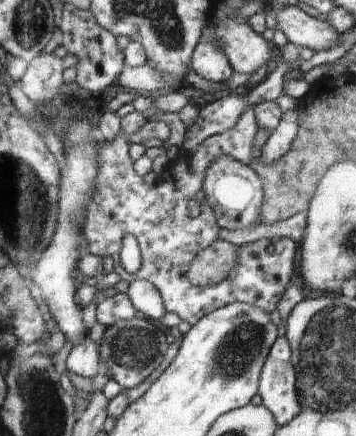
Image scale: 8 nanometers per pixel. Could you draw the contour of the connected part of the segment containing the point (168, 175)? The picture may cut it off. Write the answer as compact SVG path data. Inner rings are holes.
M252 104L246 105L230 129L205 139L193 154L180 147L178 160L167 166L153 187L147 187L134 171L127 153L128 135L124 130L121 129L111 140L100 137L97 145L95 197L94 202L85 207L83 227L89 253L98 257L111 255L113 270L124 281L151 281L161 295L165 311L177 313L181 321L192 326L211 311L234 302L252 304L271 314L294 275L295 241L290 238L260 238L239 247L232 275L218 285L195 286L187 278L196 254L219 241L218 232L221 230L203 196L205 171L214 158L223 155L249 165L252 141L259 128L253 107ZM194 197L201 202L200 215L195 218L190 217L187 207L188 201ZM126 233L134 235L141 251L140 261L131 266L119 258L122 236Z

